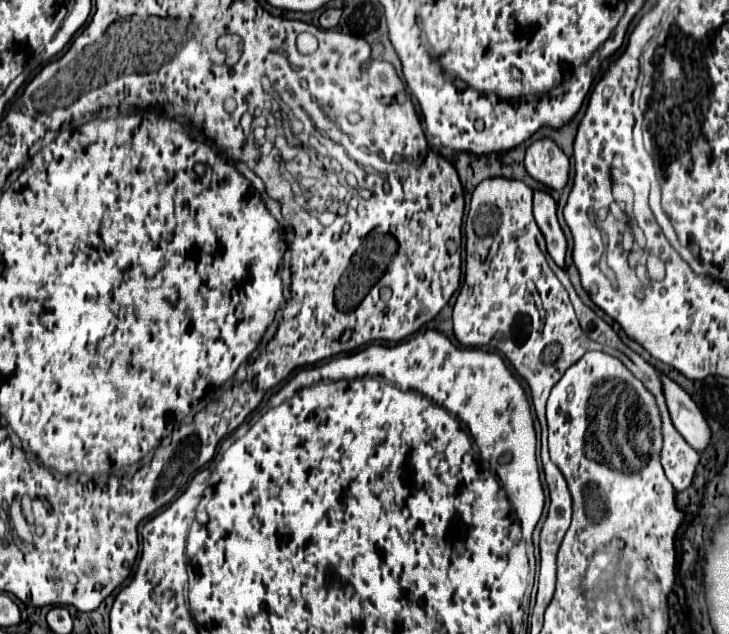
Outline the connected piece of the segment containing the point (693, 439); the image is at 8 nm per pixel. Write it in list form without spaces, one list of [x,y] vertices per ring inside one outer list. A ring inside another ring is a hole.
[[[659,369],[657,373],[659,373],[665,403],[667,403],[675,429],[683,435],[683,439],[689,445],[693,445],[693,449],[703,451],[705,445],[709,445],[709,427],[705,425],[705,417],[701,409],[697,409],[695,401],[677,383],[673,383],[665,373],[661,373]]]

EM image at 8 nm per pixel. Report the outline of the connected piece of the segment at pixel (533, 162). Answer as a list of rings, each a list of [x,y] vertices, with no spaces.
[[[551,139],[535,141],[527,149],[525,167],[535,181],[555,191],[561,191],[569,181],[569,159]]]

